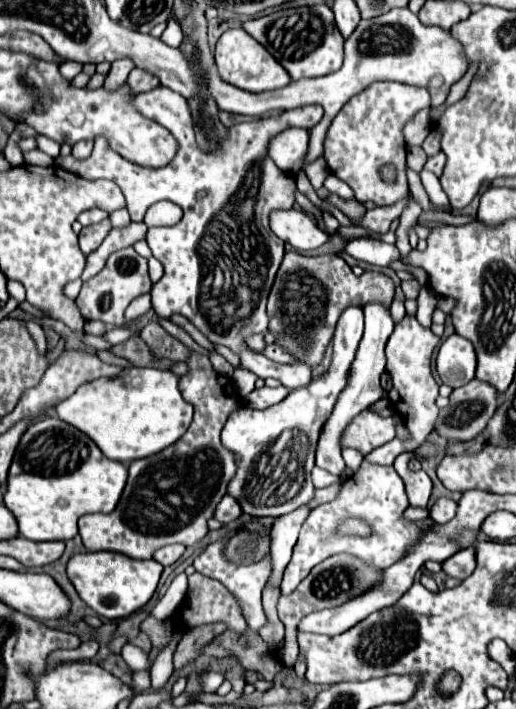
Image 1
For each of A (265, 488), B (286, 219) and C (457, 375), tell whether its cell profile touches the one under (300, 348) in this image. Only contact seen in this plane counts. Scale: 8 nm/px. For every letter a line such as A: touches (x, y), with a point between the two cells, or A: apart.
A: touches (340, 314)
B: touches (301, 252)
C: apart

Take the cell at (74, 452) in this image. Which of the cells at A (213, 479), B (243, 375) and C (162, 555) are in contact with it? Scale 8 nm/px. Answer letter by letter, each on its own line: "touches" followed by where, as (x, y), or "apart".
A: touches (112, 510)
B: apart
C: apart

